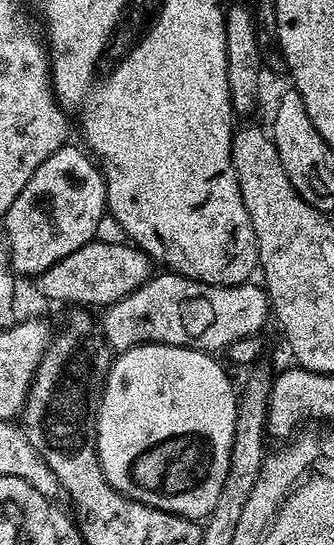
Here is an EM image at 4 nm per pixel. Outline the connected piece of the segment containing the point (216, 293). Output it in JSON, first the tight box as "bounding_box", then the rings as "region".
{"bounding_box":[98,273,270,353],"region":[[[175,273],[160,274],[164,275],[153,274],[133,292],[103,308],[101,315],[104,316],[99,316],[98,326],[113,352],[129,351],[147,343],[161,343],[195,351],[220,353],[234,345],[236,341],[259,336],[262,332],[260,330],[267,325],[268,319],[270,323],[268,293],[263,286],[256,284],[255,287],[255,282],[239,283],[233,287],[219,287],[199,283]]]}

